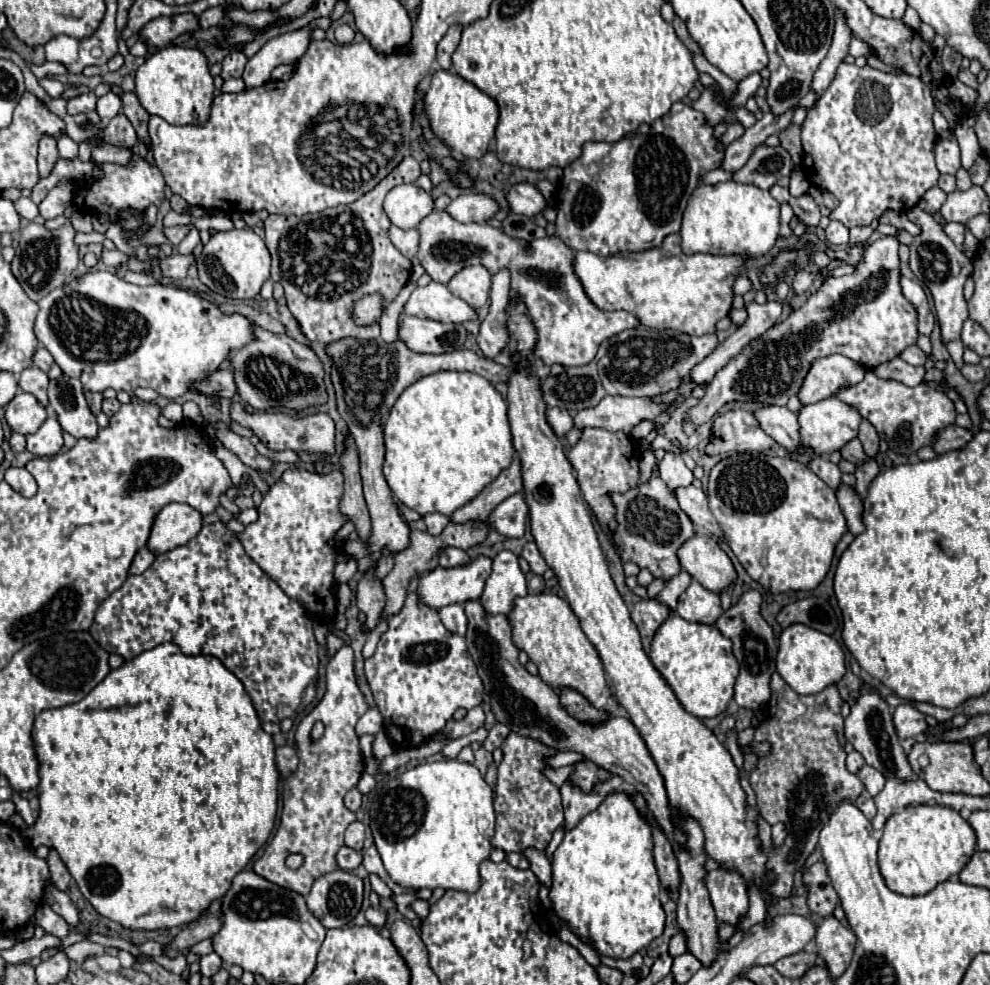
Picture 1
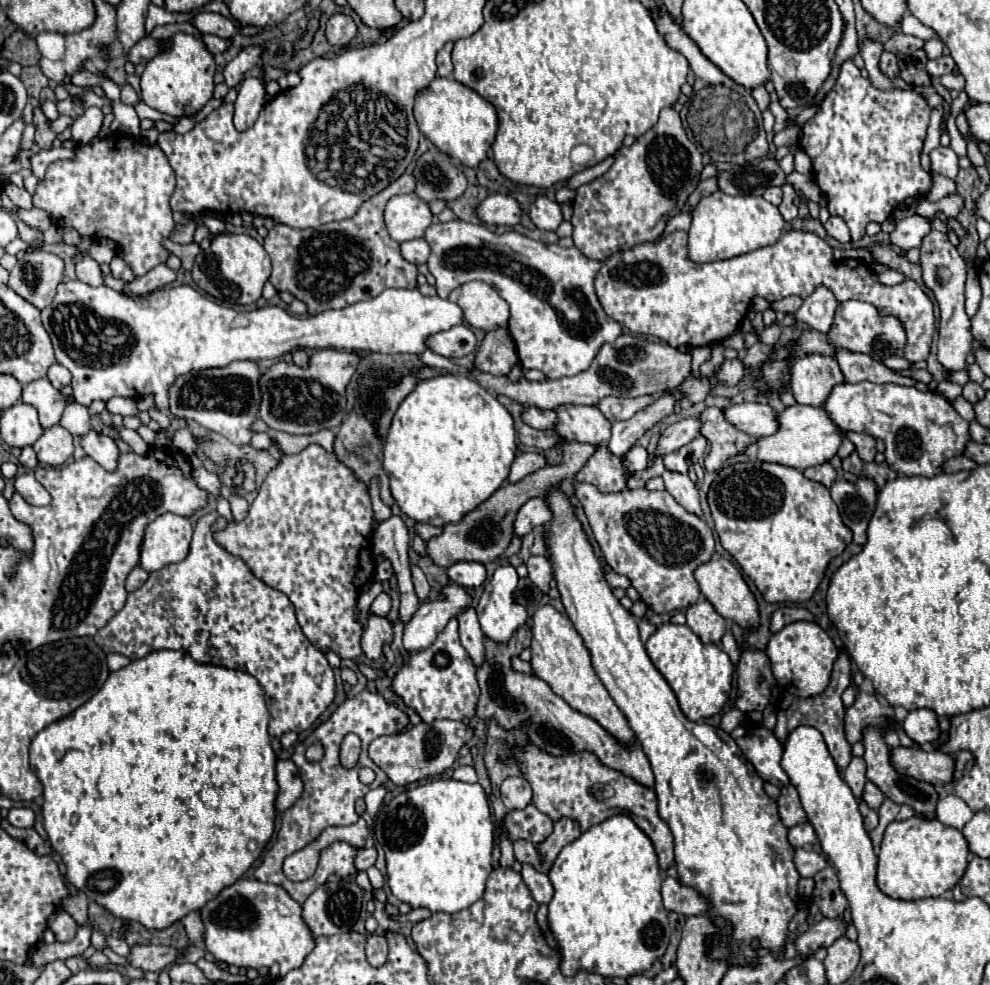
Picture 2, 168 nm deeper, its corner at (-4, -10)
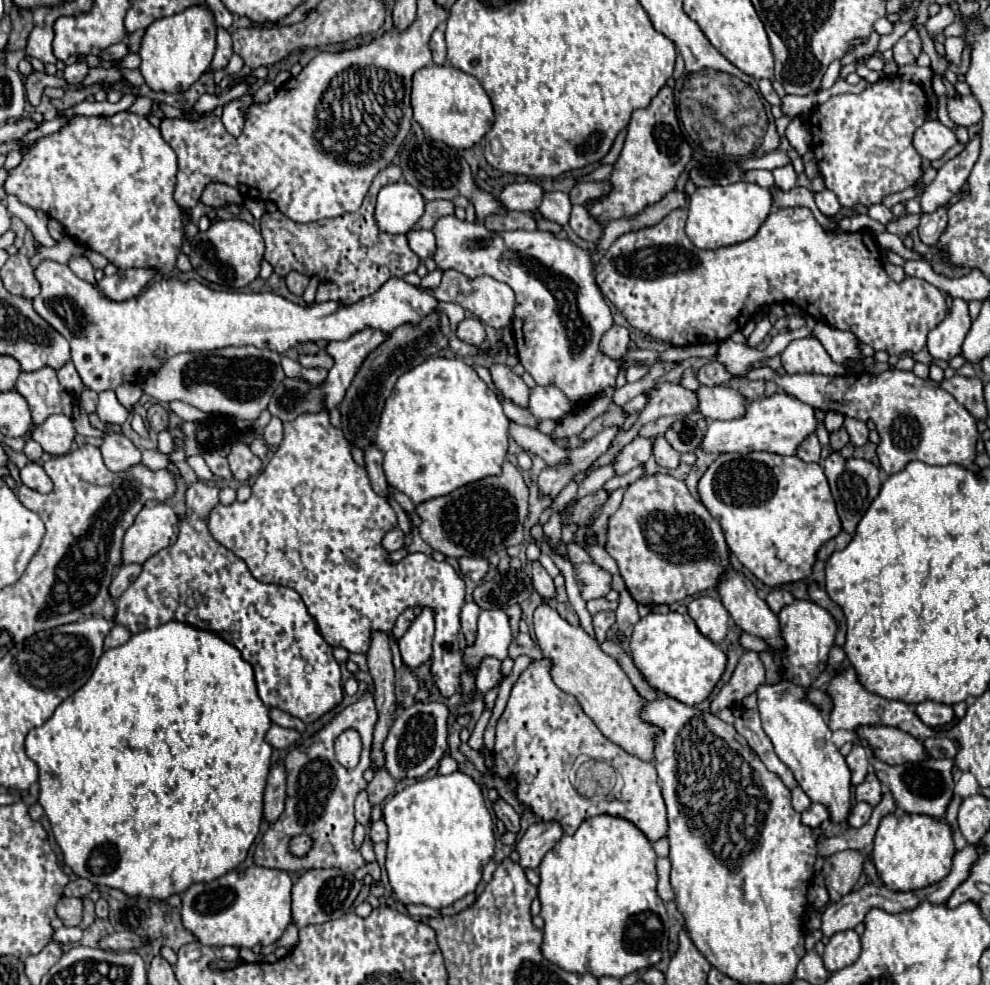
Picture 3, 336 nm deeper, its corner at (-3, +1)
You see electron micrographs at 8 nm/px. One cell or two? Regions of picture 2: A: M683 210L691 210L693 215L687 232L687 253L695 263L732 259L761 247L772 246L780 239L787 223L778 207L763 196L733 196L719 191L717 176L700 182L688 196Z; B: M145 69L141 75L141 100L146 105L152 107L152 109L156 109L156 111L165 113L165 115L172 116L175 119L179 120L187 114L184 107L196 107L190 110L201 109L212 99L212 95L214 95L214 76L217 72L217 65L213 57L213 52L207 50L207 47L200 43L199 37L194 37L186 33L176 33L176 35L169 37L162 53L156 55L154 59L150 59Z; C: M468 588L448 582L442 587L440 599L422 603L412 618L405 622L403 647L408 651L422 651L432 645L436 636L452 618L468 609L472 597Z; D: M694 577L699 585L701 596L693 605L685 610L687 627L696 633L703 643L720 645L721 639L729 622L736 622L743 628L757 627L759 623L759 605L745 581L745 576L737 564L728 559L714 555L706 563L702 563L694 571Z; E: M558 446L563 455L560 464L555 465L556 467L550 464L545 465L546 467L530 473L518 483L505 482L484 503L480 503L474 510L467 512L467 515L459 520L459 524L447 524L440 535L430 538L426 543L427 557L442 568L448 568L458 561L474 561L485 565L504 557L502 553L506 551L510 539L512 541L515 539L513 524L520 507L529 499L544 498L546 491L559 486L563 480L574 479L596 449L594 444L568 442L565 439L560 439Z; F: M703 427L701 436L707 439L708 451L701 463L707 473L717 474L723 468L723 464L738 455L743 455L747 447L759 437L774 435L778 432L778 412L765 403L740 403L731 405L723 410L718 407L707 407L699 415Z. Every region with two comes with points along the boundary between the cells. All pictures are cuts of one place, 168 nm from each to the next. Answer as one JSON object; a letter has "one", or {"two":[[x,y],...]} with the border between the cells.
{"A":{"two":[[718,190],[704,196],[692,210]]},"B":"one","C":"one","D":{"two":[[701,596],[714,608],[728,622]]},"E":"one","F":{"two":[[723,410],[723,416],[729,422],[756,438]]}}

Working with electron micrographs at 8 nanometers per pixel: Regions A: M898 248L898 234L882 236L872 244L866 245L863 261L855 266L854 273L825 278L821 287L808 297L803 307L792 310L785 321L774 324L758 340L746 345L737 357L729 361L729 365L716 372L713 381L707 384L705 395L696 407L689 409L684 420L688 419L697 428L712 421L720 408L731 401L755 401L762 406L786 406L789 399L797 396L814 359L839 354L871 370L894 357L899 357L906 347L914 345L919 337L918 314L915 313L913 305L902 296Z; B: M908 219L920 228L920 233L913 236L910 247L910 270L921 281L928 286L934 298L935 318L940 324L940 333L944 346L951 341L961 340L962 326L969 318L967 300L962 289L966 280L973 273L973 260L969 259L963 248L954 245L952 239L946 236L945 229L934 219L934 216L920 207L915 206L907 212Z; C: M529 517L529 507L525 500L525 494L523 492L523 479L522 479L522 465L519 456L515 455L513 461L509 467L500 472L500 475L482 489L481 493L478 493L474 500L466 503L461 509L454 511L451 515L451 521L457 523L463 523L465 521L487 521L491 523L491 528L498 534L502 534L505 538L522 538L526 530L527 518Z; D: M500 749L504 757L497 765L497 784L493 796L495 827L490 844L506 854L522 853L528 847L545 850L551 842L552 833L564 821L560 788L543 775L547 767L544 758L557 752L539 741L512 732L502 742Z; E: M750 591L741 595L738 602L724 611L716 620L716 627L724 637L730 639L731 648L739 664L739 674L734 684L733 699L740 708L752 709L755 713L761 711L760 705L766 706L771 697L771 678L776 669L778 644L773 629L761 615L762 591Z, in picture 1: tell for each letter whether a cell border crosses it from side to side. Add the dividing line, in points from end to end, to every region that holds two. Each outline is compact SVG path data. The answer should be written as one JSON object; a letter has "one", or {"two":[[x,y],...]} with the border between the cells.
{"A":"one","B":"one","C":{"two":[[522,492],[514,492],[508,496],[488,516],[489,519]]},"D":"one","E":"one"}

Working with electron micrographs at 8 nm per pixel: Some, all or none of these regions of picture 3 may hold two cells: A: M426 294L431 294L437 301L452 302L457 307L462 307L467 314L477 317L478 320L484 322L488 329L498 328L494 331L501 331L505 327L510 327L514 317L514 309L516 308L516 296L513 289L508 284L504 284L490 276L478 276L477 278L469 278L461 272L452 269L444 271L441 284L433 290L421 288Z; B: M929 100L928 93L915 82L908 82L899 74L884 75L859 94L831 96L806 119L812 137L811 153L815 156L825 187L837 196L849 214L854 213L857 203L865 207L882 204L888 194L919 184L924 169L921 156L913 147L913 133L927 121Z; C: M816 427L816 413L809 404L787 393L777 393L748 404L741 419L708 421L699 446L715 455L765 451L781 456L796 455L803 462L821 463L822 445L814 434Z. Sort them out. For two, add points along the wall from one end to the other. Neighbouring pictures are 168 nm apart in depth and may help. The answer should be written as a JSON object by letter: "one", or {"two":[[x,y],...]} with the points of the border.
{"A":"one","B":"one","C":{"two":[[813,433],[796,448],[796,454]]}}

